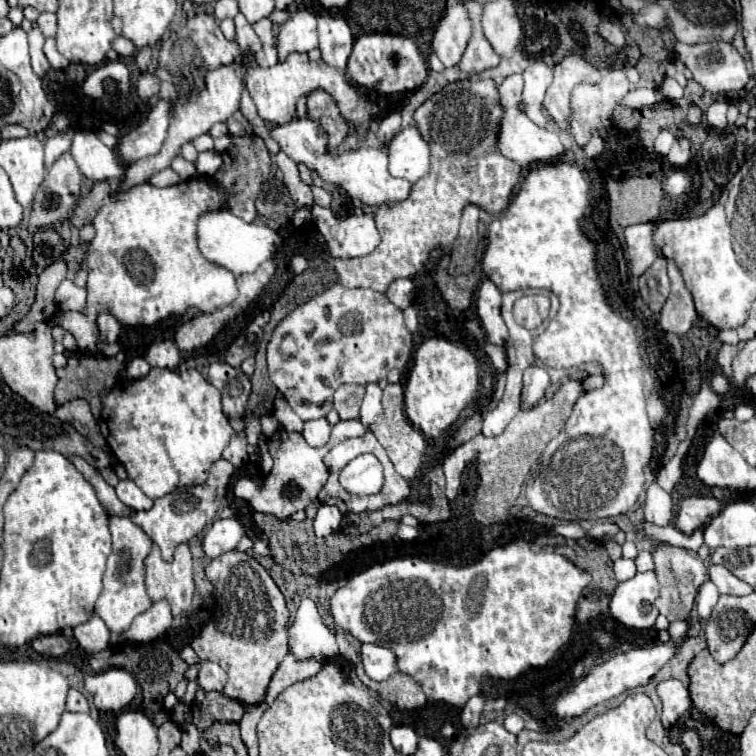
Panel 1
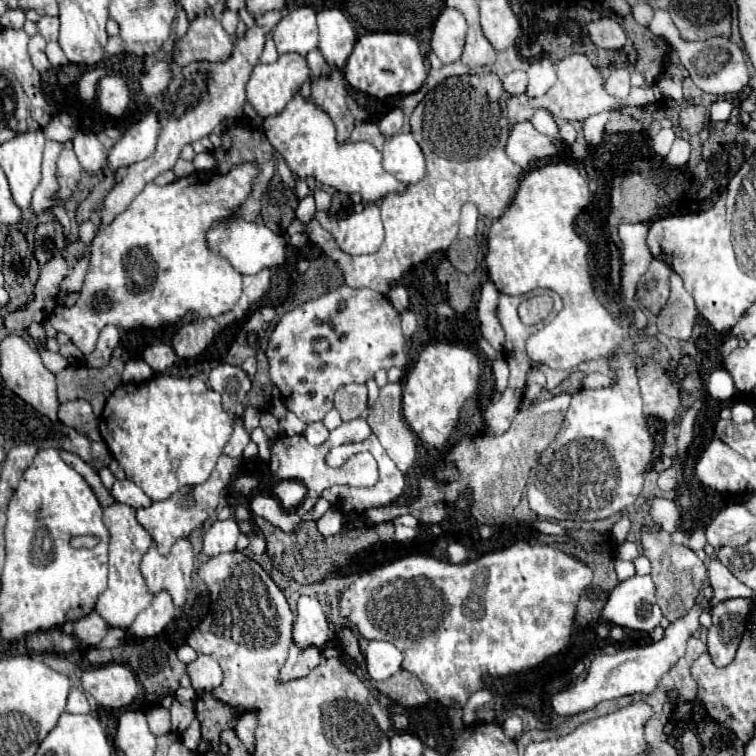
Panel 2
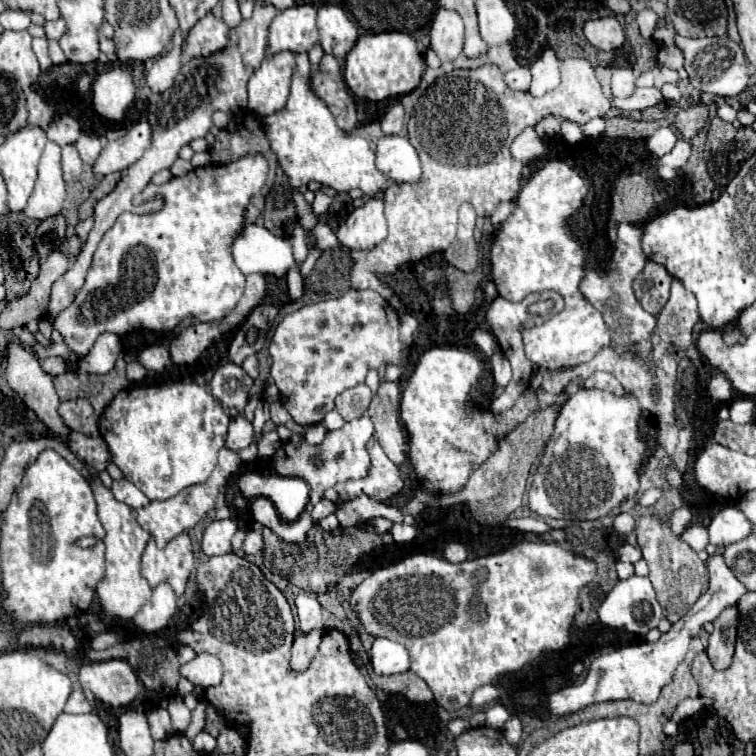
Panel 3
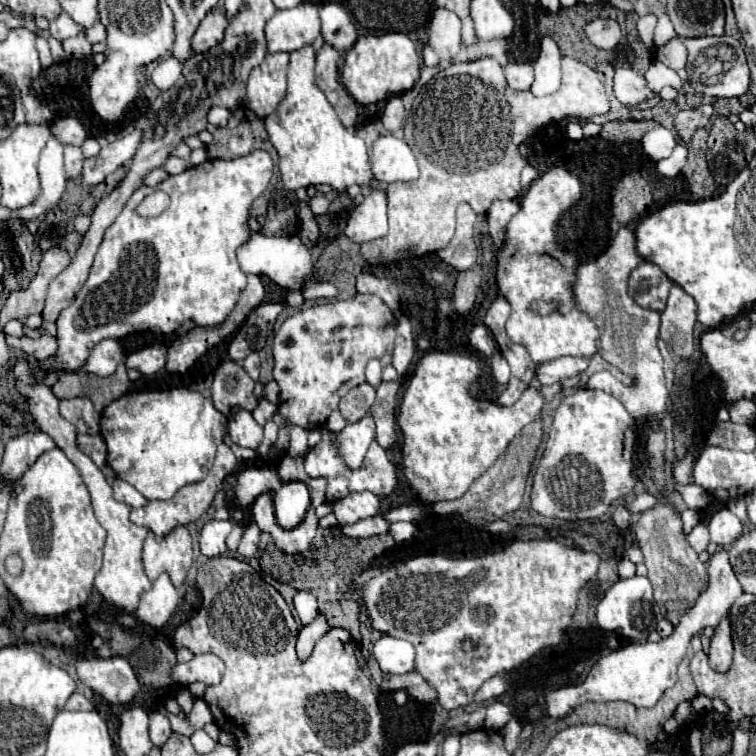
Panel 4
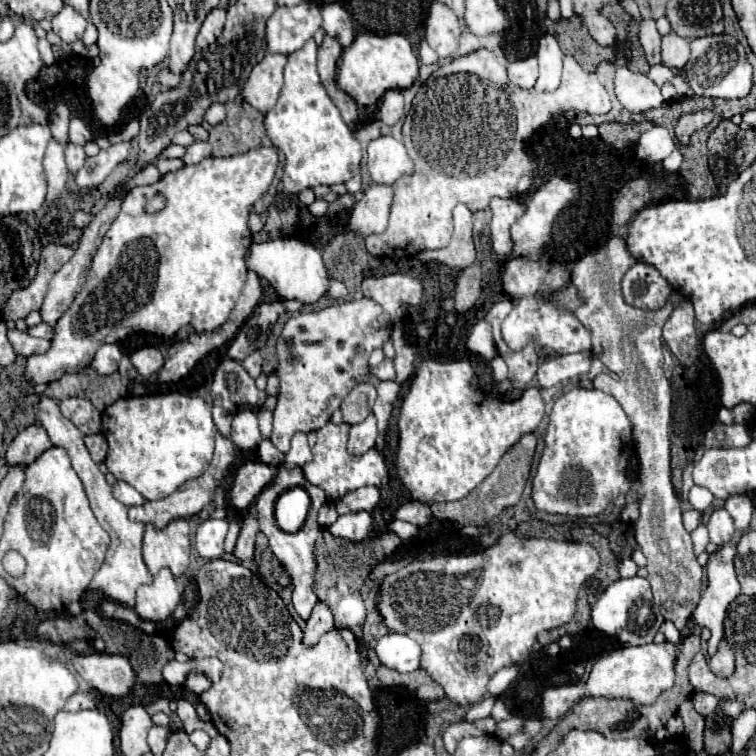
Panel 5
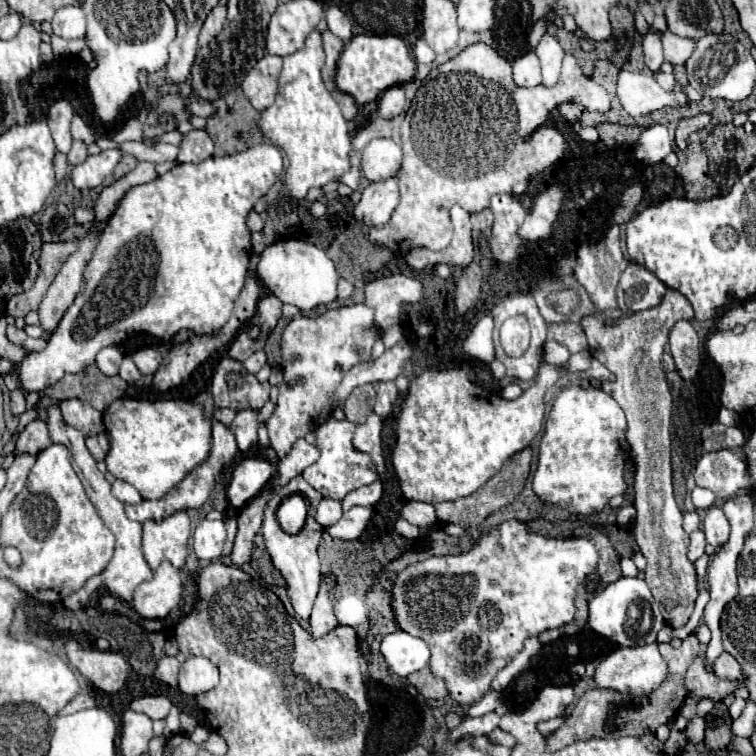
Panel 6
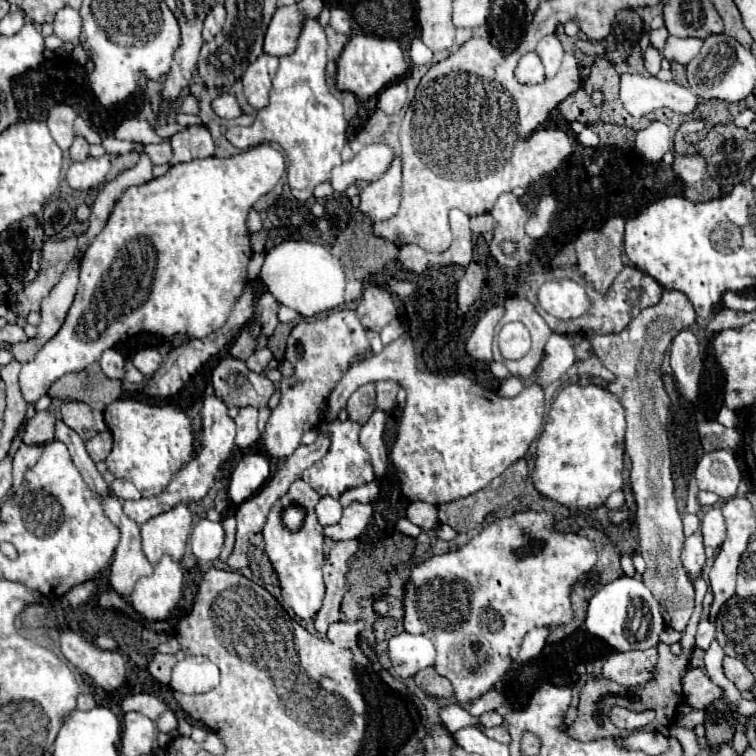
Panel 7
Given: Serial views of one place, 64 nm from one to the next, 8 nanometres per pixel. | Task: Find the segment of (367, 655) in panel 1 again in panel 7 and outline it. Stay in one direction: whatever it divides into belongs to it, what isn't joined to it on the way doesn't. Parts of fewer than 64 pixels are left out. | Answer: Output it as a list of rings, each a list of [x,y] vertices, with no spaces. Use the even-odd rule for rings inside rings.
[[[402,632],[398,636],[390,638],[390,658],[392,666],[398,676],[408,678],[414,676],[416,672],[434,666],[436,660],[436,648],[432,640],[424,634],[408,634]]]

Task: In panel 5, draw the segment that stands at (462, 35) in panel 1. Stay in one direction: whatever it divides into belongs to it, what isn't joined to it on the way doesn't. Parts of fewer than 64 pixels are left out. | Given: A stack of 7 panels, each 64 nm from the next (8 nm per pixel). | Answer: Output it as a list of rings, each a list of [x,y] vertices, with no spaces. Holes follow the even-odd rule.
[[[430,2],[426,18],[426,42],[430,48],[446,58],[456,52],[458,38],[462,34],[462,24],[458,16],[444,2]]]

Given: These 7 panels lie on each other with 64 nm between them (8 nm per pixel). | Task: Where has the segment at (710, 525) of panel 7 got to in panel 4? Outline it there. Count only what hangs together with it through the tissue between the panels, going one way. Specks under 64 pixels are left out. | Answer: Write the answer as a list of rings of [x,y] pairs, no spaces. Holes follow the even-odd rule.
[[[718,510],[710,520],[710,540],[718,546],[730,546],[744,530],[744,524],[728,510]]]

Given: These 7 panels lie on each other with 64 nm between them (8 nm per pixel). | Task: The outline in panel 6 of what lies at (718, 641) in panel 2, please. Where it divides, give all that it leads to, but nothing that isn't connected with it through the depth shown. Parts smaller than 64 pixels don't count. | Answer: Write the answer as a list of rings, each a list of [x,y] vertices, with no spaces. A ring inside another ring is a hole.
[[[724,652],[724,654],[720,656],[720,660],[716,660],[716,664],[714,664],[714,674],[716,674],[716,676],[722,676],[722,678],[738,680],[738,682],[746,678],[746,674],[744,674],[742,666],[738,664],[738,660],[732,658],[728,652]]]

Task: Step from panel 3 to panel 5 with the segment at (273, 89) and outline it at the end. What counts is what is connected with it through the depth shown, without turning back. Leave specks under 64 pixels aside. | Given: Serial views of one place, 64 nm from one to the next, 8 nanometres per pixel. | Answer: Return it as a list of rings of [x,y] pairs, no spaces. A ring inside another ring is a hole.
[[[266,54],[262,62],[258,62],[248,82],[244,84],[244,100],[248,100],[250,106],[260,110],[262,114],[268,112],[278,100],[280,88],[282,88],[282,68],[286,64],[284,54]]]

